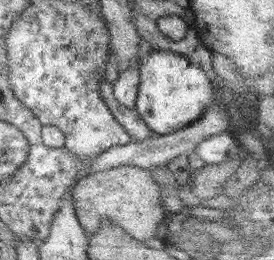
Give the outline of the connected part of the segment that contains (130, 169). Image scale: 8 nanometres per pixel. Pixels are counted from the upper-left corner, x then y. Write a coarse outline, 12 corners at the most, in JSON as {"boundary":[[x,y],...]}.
{"boundary":[[150,170],[90,172],[71,189],[89,234],[110,220],[141,242],[168,213]]}

